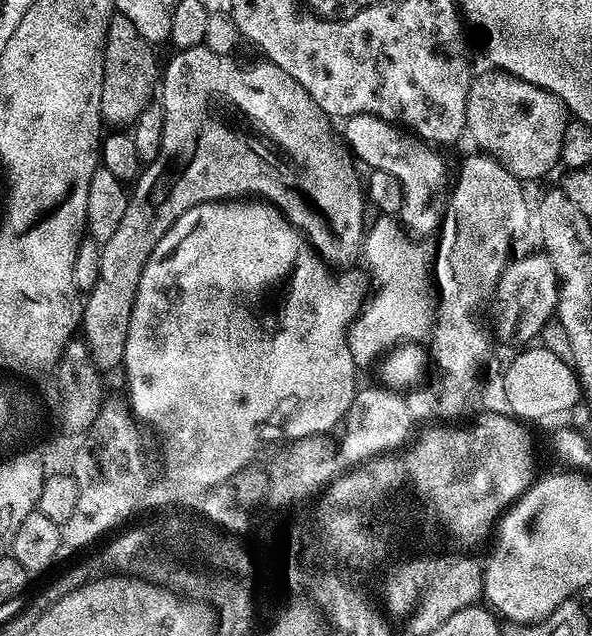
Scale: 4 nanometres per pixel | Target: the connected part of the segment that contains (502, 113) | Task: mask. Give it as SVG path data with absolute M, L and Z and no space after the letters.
M488 70L469 84L465 122L468 138L473 138L484 154L499 160L518 179L541 179L560 164L563 133L571 116L561 99L547 89L539 89L505 71Z

